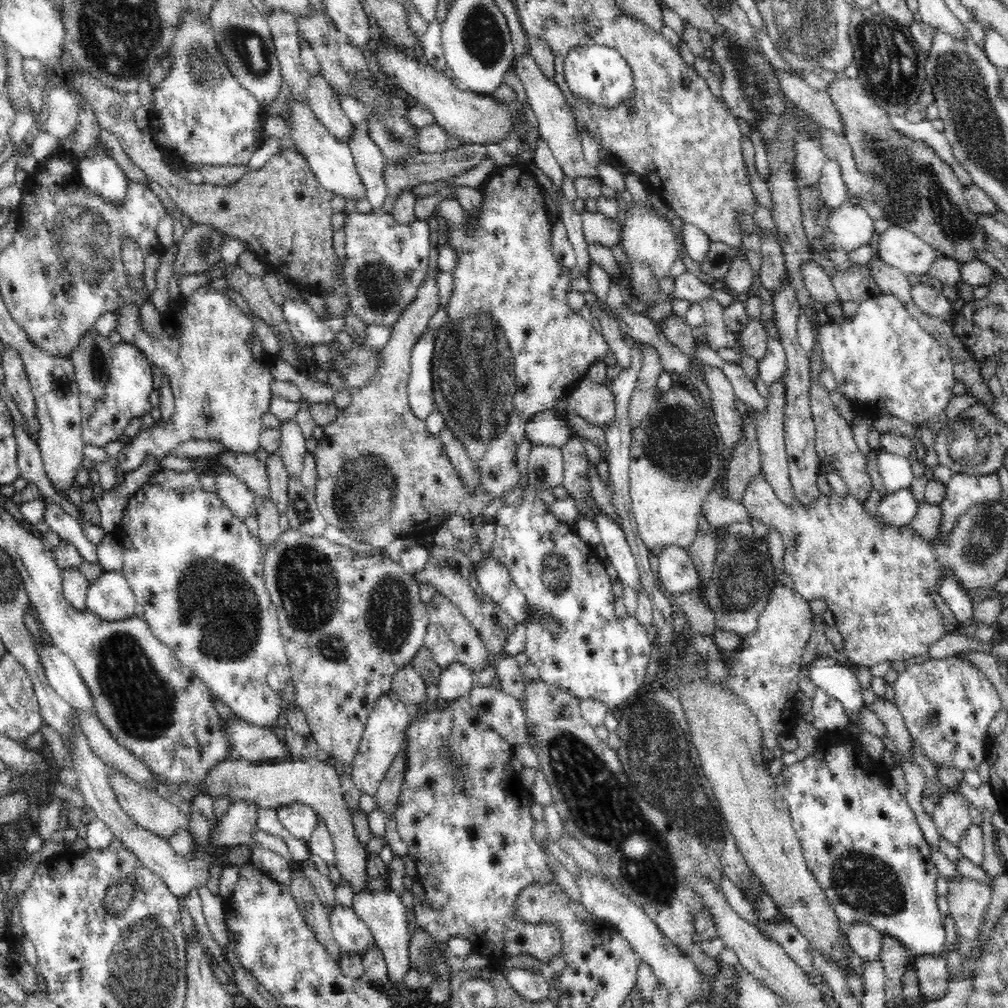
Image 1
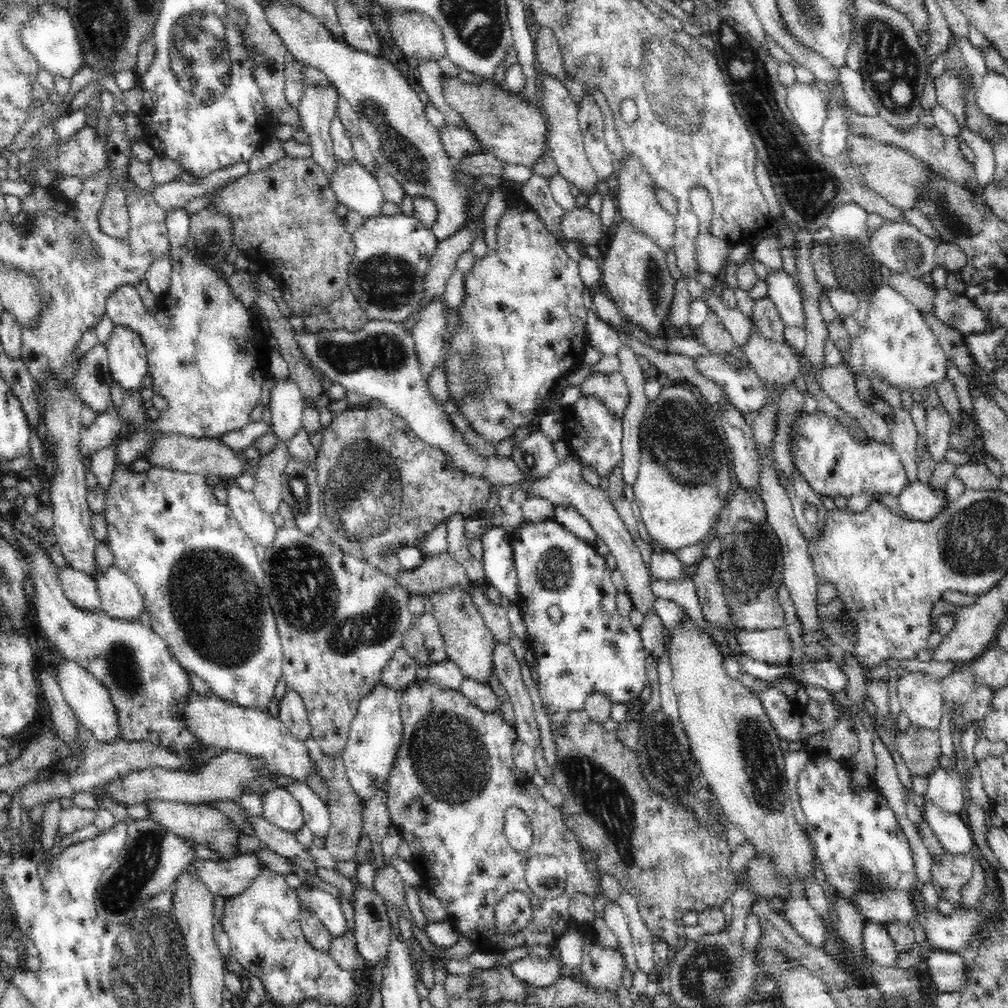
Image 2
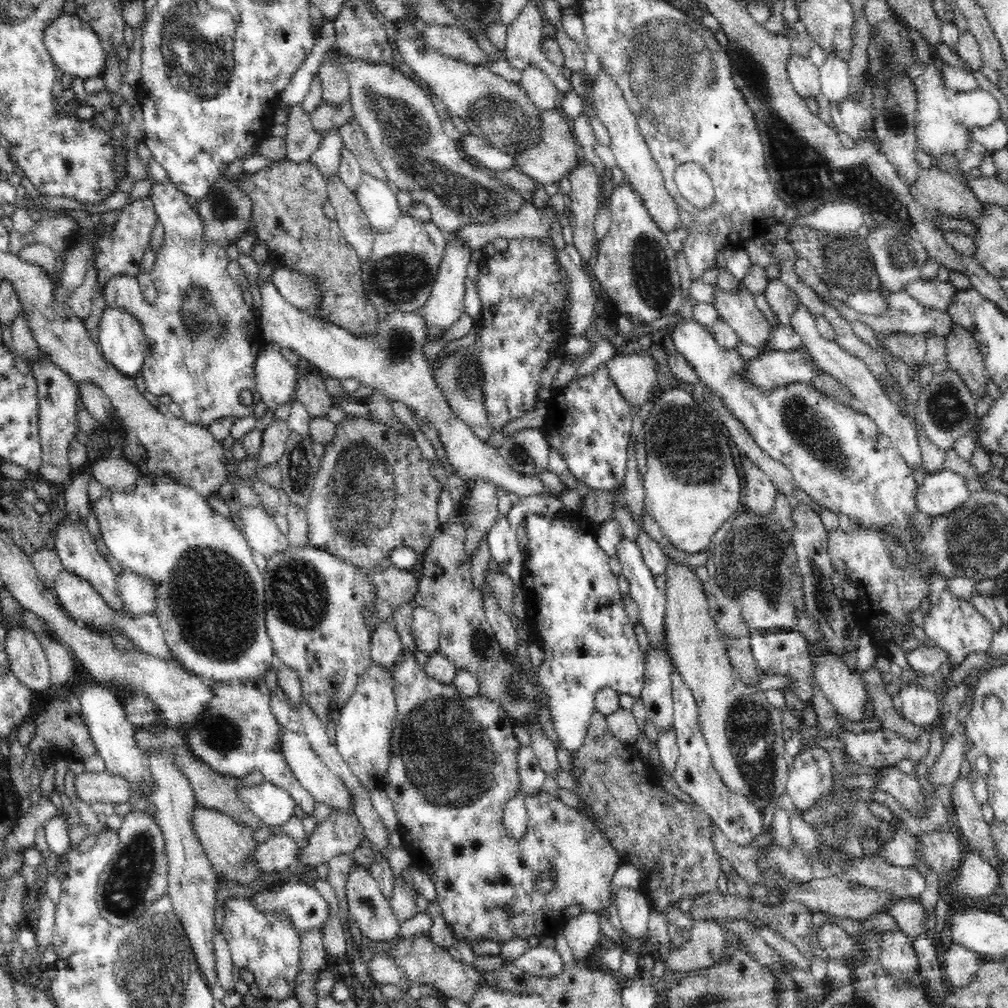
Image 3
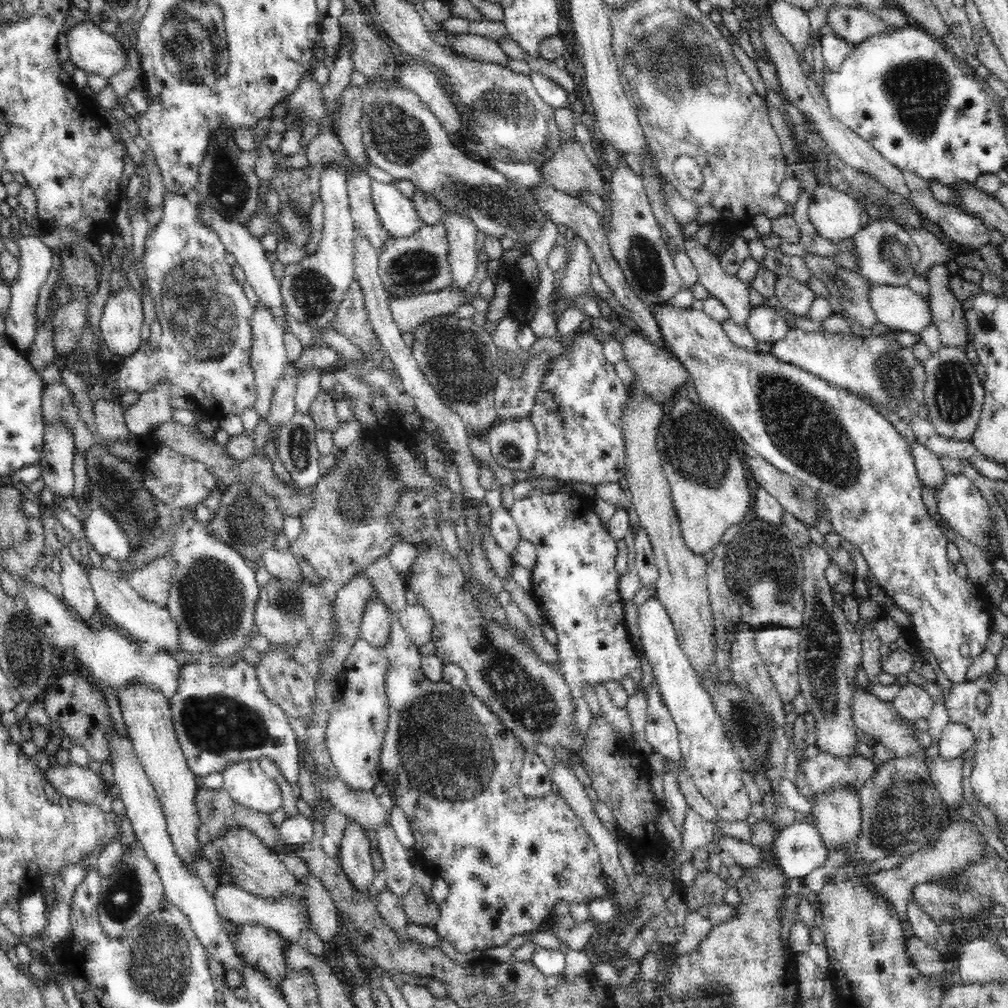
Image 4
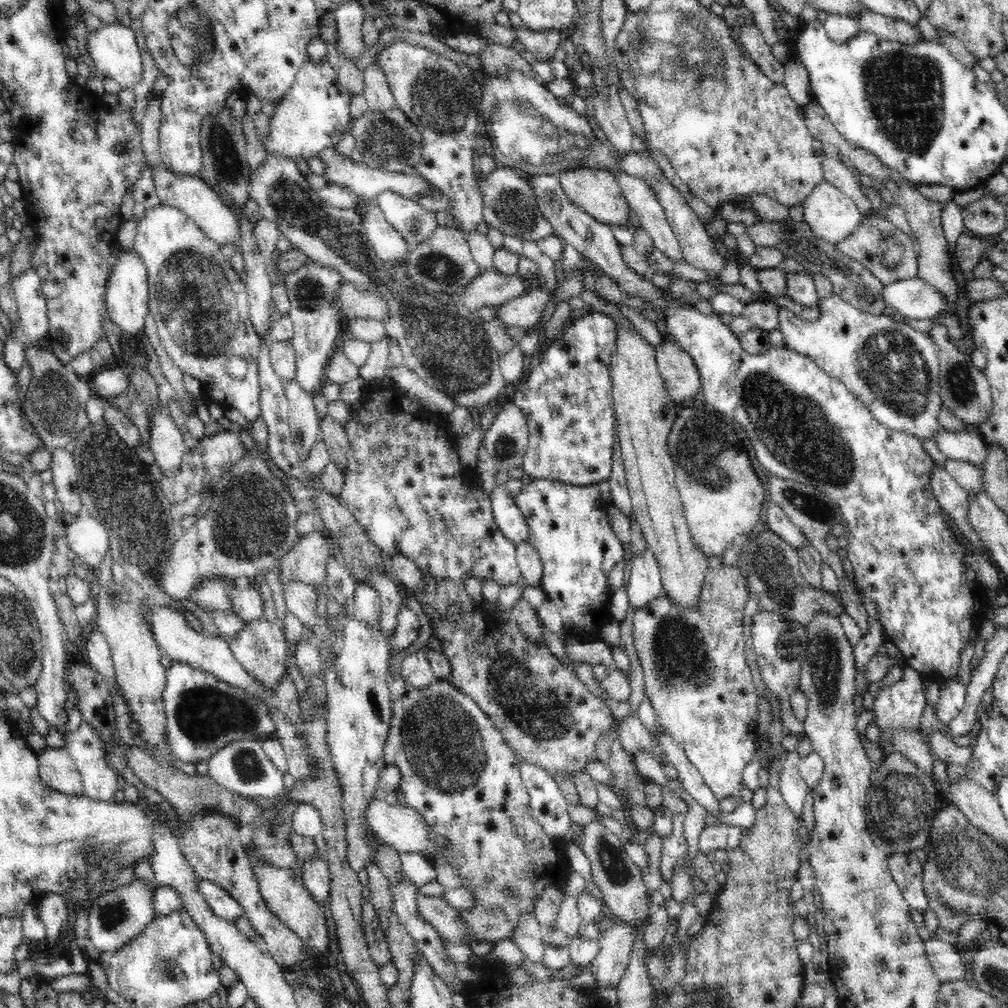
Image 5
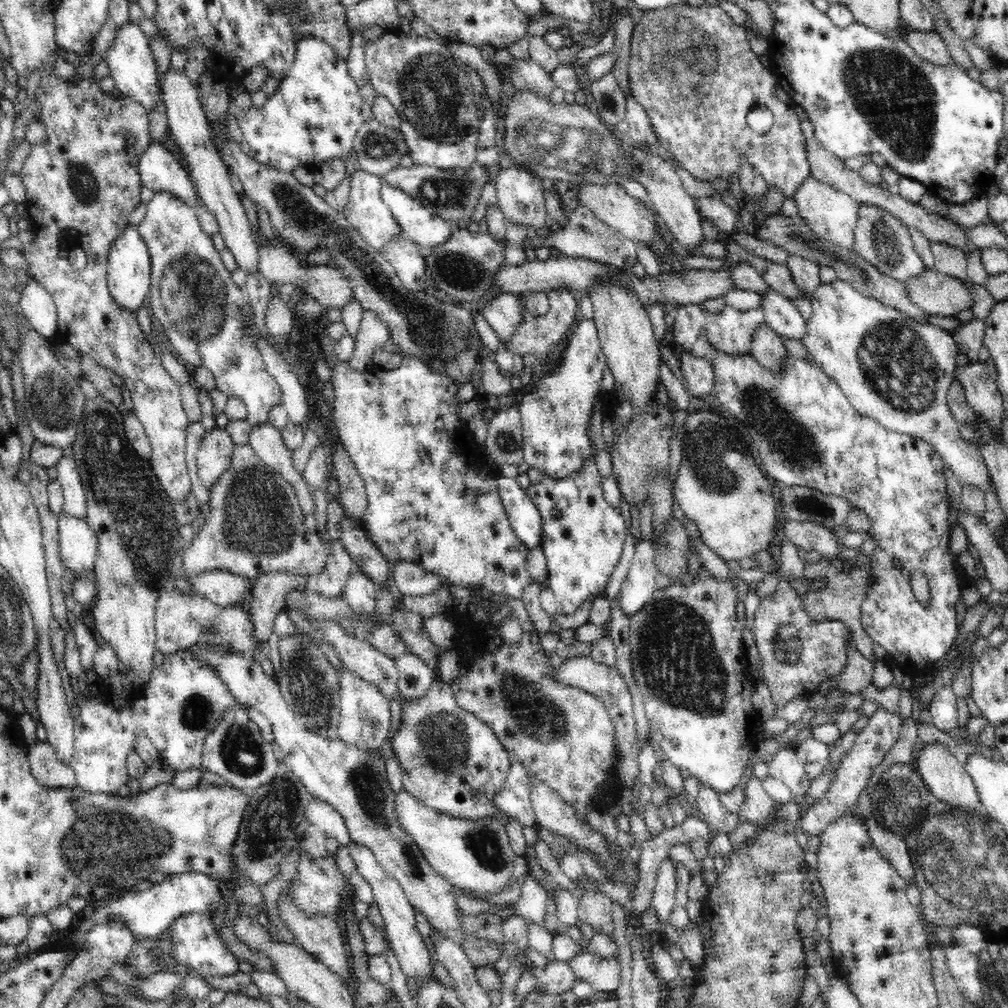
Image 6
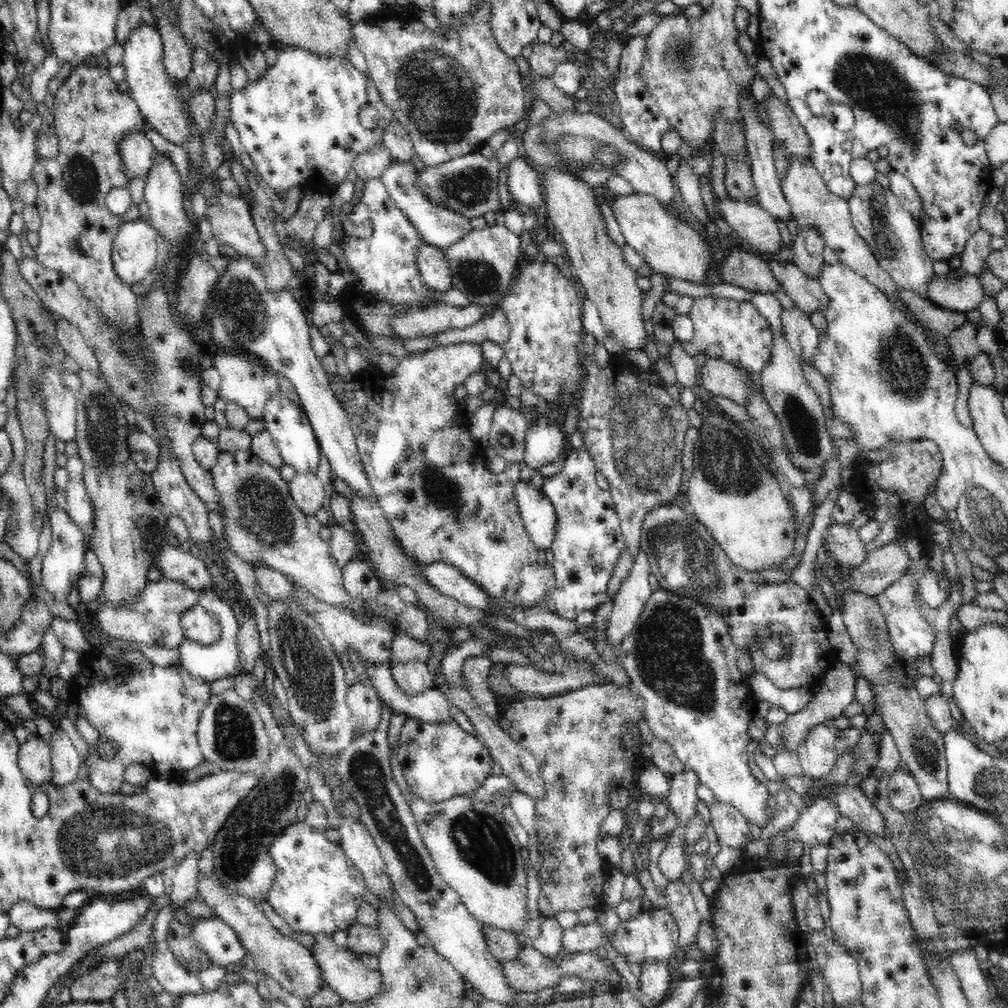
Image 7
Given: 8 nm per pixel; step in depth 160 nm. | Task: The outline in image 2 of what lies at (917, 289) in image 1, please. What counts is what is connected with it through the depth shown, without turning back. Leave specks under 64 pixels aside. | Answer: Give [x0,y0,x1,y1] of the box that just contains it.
[931,287,987,335]

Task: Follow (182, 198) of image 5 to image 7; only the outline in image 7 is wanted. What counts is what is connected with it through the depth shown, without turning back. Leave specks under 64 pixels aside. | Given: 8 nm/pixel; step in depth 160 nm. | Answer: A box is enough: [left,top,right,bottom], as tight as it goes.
[121,132,162,180]

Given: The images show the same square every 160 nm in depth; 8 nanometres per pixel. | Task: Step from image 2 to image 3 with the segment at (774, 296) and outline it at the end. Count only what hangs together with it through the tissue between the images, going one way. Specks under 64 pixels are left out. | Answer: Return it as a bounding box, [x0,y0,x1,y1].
[790,301,924,472]

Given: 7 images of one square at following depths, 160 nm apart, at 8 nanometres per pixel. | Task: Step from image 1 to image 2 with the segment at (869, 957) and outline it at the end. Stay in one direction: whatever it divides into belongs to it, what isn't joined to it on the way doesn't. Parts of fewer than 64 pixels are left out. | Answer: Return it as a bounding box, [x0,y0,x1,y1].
[862,922,898,967]

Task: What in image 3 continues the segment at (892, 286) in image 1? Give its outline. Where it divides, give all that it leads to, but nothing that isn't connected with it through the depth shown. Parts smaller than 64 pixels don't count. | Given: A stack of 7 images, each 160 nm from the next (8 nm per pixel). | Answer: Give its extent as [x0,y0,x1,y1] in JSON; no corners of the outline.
[904,279,957,311]

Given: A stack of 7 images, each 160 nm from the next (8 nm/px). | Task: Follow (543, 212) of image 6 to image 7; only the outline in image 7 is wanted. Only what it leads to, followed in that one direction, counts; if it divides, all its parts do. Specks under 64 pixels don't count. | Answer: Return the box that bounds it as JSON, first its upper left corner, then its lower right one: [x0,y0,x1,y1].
[508,158,544,211]

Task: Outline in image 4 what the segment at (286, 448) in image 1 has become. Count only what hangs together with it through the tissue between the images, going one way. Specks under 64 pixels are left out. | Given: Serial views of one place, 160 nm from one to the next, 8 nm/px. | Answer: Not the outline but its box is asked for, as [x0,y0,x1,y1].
[251,301,289,420]

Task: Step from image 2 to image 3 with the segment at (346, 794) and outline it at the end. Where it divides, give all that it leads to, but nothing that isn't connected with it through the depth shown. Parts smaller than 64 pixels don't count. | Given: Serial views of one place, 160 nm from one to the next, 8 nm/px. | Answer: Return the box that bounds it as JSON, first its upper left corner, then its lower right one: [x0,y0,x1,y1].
[297,808,364,869]

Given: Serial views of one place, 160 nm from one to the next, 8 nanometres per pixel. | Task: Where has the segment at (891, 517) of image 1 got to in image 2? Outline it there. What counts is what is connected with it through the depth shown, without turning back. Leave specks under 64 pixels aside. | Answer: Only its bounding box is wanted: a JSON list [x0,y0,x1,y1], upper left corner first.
[897,479,948,521]

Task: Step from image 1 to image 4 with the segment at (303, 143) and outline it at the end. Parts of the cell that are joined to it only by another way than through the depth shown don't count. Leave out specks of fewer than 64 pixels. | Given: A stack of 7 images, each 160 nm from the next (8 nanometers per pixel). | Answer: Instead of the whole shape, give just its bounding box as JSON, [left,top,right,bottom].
[371,179,424,238]

